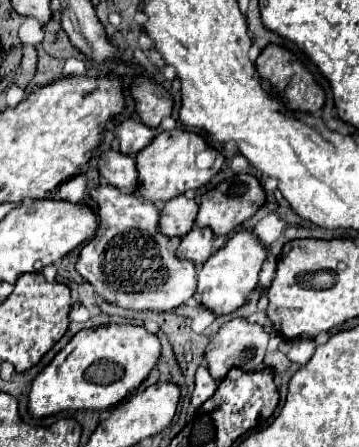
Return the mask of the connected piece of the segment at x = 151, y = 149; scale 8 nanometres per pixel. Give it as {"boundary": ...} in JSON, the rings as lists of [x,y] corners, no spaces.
{"boundary":[[[175,128],[169,132],[159,132],[153,142],[143,148],[135,162],[137,162],[137,172],[139,172],[139,180],[137,180],[137,192],[139,196],[143,196],[149,202],[167,202],[175,196],[185,194],[187,190],[197,190],[201,186],[205,186],[225,164],[225,158],[221,152],[215,152],[215,162],[211,168],[207,170],[199,170],[195,166],[195,156],[203,150],[207,150],[209,146],[205,144],[205,140],[199,134],[187,132],[183,128]]]}

